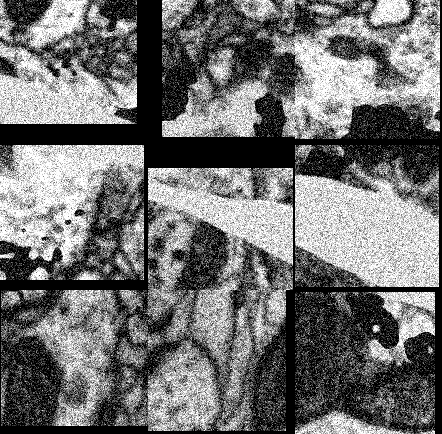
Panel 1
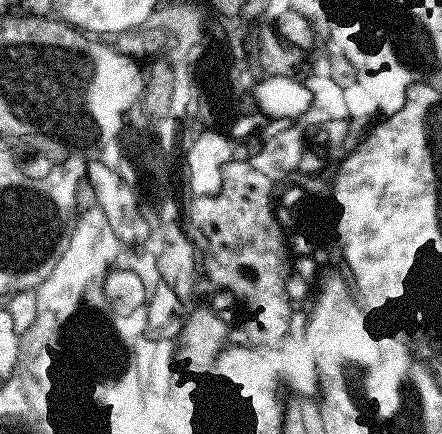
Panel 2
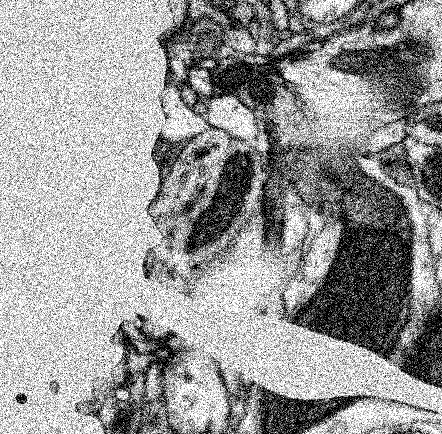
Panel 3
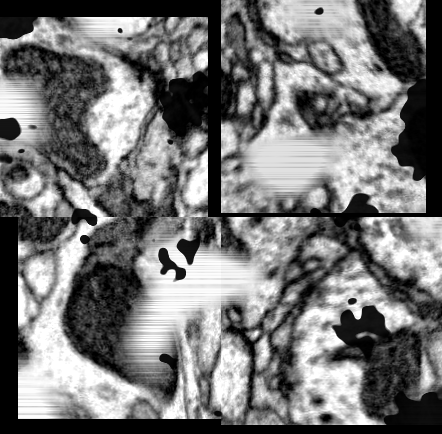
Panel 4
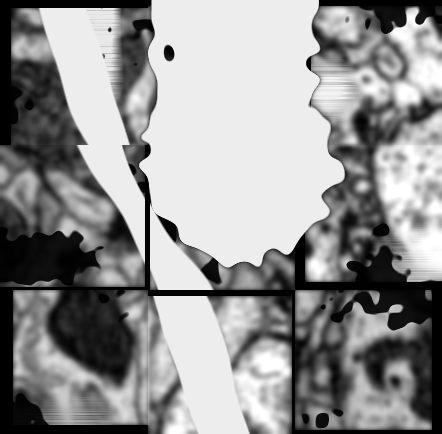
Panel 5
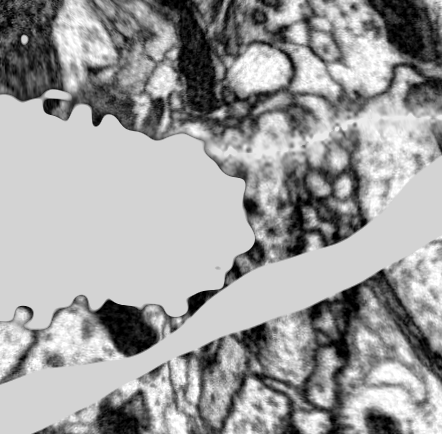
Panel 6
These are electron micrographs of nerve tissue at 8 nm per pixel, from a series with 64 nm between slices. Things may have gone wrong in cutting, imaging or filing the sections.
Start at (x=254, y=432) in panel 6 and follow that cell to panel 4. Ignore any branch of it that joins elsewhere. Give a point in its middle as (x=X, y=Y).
(x=226, y=377)

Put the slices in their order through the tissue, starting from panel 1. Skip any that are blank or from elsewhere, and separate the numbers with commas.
1, 3, 4, 5, 2, 6

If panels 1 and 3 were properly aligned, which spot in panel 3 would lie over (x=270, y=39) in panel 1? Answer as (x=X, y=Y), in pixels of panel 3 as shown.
(x=248, y=66)

